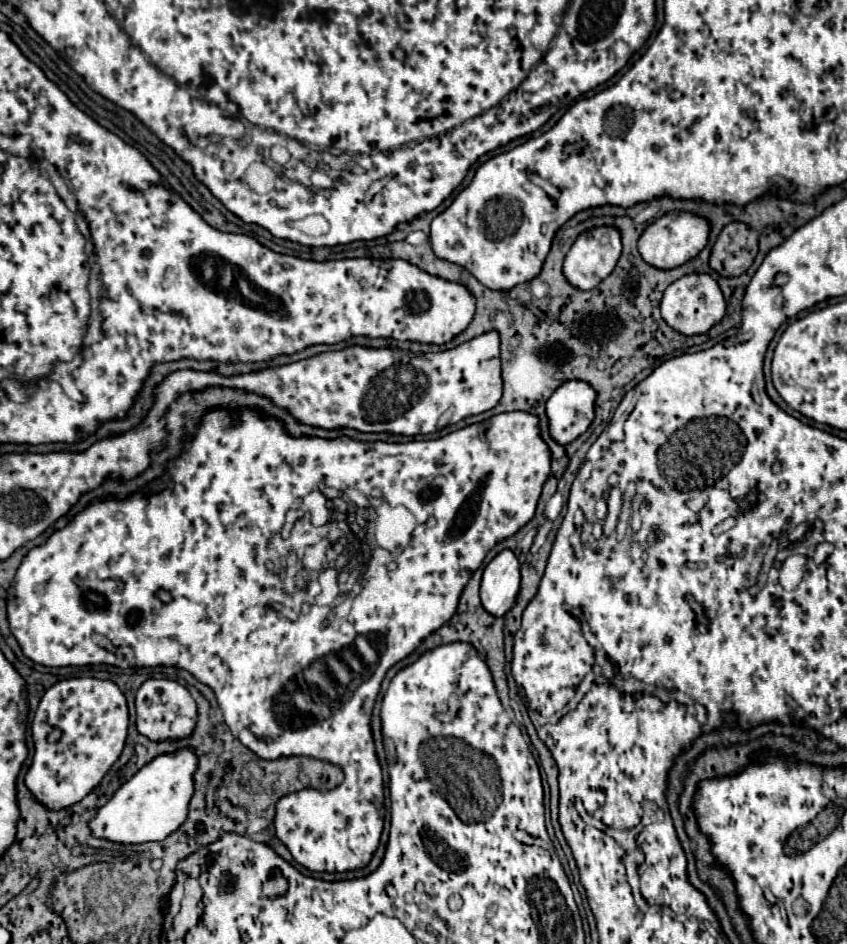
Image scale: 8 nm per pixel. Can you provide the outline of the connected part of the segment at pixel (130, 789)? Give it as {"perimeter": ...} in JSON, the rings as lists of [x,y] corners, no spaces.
{"perimeter":[[[180,750],[176,754],[162,754],[140,768],[118,792],[104,804],[90,822],[92,834],[118,844],[140,844],[164,840],[180,828],[188,814],[188,802],[194,792],[192,774],[198,764],[196,750]]]}

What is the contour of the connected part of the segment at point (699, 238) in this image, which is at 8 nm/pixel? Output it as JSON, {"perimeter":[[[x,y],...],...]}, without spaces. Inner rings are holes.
{"perimeter":[[[670,212],[660,216],[642,232],[638,240],[638,250],[648,264],[662,270],[670,270],[682,266],[684,262],[688,262],[704,250],[704,246],[708,244],[710,228],[712,226],[708,224],[708,220],[704,220],[704,216],[698,216],[694,212]]]}

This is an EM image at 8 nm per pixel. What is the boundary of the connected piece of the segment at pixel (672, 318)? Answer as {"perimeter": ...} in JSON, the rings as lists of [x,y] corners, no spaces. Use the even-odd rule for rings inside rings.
{"perimeter":[[[686,274],[680,280],[672,282],[660,302],[660,312],[662,318],[678,332],[686,334],[686,336],[694,336],[694,334],[706,334],[716,322],[722,320],[724,312],[726,312],[726,300],[722,296],[722,290],[718,286],[718,282],[710,276],[710,274]]]}

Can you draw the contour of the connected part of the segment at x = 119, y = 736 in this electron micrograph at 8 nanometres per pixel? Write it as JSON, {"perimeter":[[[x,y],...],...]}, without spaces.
{"perimeter":[[[72,678],[56,682],[42,696],[36,716],[32,720],[32,738],[34,738],[34,756],[32,764],[24,776],[24,784],[38,804],[44,804],[52,812],[78,804],[100,784],[104,774],[118,760],[124,742],[128,736],[128,706],[120,688],[110,680],[98,678]]]}

